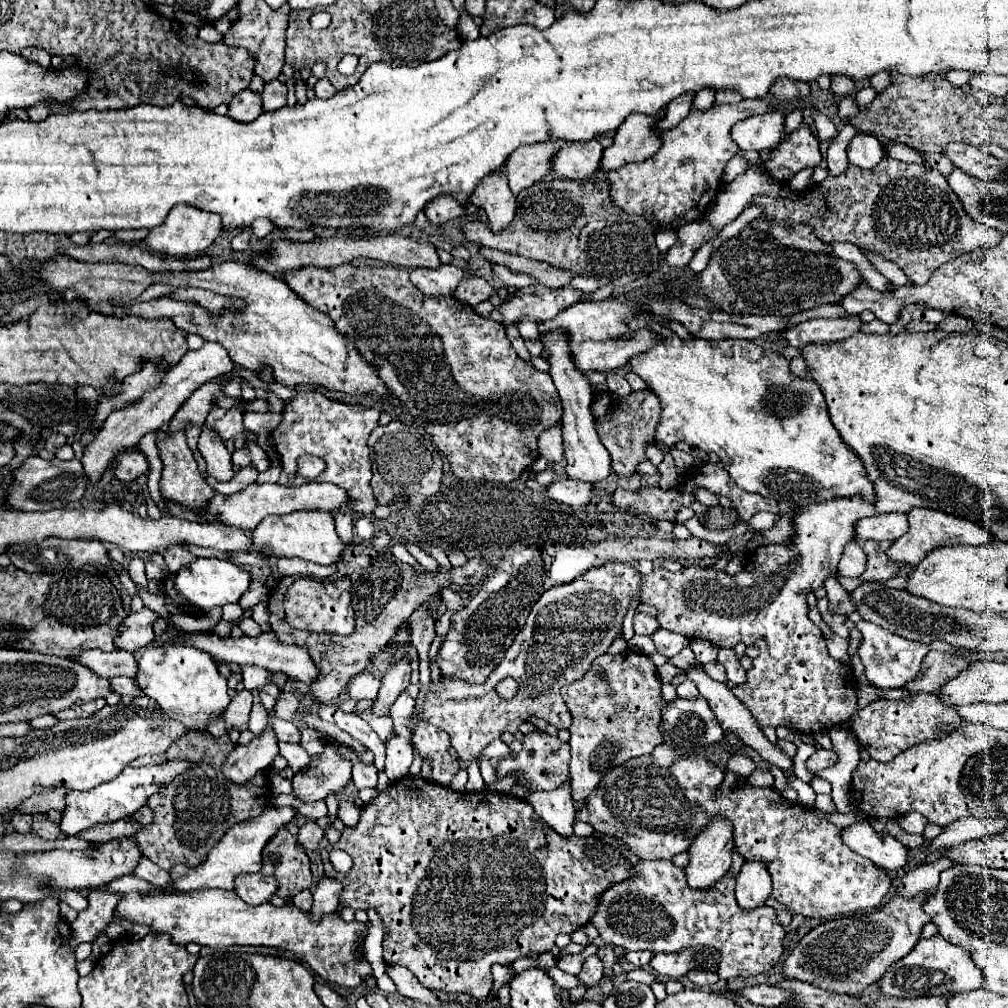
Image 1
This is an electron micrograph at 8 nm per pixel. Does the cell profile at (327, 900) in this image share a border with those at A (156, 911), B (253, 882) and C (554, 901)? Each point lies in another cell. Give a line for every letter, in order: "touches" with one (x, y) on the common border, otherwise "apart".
A: touches (320, 916)
B: apart
C: touches (339, 881)

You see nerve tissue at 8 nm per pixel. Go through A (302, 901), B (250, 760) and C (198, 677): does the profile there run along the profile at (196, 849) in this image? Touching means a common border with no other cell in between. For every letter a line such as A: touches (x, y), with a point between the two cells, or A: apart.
A: apart
B: touches (235, 780)
C: touches (198, 730)

